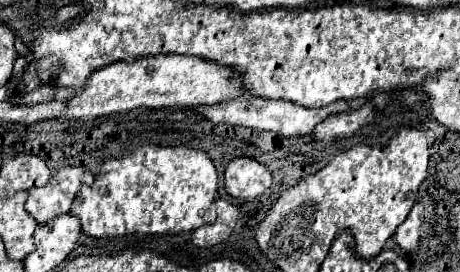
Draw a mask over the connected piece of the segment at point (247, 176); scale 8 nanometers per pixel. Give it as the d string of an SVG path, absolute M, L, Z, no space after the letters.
M249 157L233 159L225 169L225 191L233 199L251 201L271 187L271 171Z

